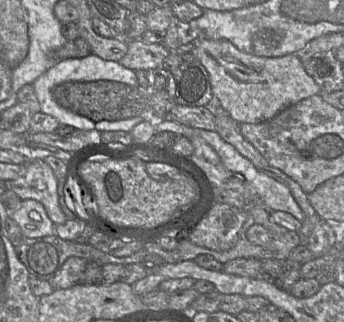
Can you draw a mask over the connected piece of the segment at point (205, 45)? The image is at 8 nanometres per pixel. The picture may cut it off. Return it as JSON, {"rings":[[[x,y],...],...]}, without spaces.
{"rings":[[[200,38],[194,44],[197,60],[209,74],[214,100],[238,124],[268,121],[289,106],[321,92],[295,54],[259,57],[240,51],[228,40],[209,38]]]}

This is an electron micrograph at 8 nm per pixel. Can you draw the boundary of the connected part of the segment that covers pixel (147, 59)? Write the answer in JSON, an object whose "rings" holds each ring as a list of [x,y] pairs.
{"rings":[[[136,39],[128,41],[128,51],[119,63],[134,71],[153,70],[162,67],[170,53],[163,44],[145,44]]]}

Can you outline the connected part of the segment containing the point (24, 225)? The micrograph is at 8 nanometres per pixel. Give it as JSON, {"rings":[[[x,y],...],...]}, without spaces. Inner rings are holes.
{"rings":[[[24,199],[18,208],[9,213],[19,226],[22,236],[38,238],[55,233],[55,225],[48,217],[43,205],[34,199]]]}

